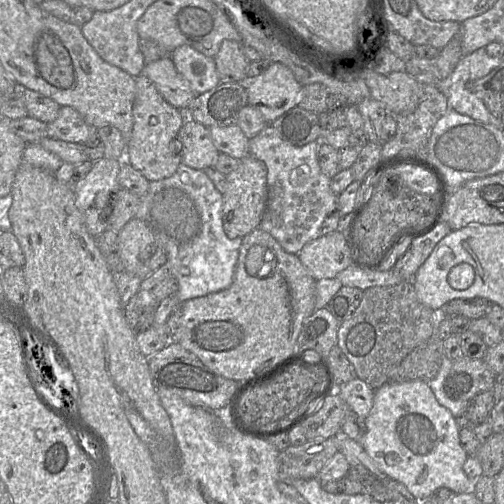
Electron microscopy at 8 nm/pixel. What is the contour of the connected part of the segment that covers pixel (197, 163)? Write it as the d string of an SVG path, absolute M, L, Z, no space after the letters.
M186 119L178 133L182 144L182 163L194 169L214 167L219 151L216 149L210 129L191 119Z

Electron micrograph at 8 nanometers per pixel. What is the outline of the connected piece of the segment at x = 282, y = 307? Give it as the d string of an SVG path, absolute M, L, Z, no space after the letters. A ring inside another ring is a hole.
M256 228L242 239L231 285L224 290L181 303L179 321L172 328L172 343L181 344L217 374L240 383L271 368L296 350L302 326L315 310L315 300L316 280L301 263L298 255L285 251L270 233ZM254 245L262 245L275 255L274 259L266 261L272 262L267 277L251 276L246 270L246 257Z

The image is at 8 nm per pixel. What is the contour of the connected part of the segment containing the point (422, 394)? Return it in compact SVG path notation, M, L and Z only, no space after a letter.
M426 381L384 383L374 391L373 406L364 422L366 431L358 443L383 473L404 484L419 501L428 500L440 488L447 488L452 493L458 494L472 487L473 481L463 470L468 455L460 443L460 428L451 412L438 403Z

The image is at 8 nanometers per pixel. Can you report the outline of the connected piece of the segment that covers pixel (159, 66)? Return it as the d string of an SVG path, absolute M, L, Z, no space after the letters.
M171 57L145 64L142 75L152 81L169 104L183 112L197 96L188 80L177 71Z

